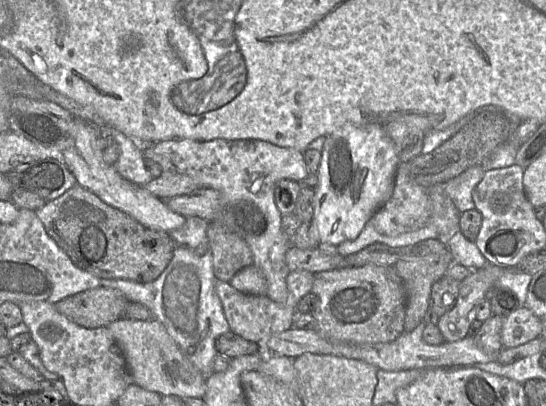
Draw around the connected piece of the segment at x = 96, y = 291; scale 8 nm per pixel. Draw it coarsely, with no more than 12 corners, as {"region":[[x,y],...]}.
{"region":[[100,286],[54,306],[94,329],[124,317],[121,291]]}

